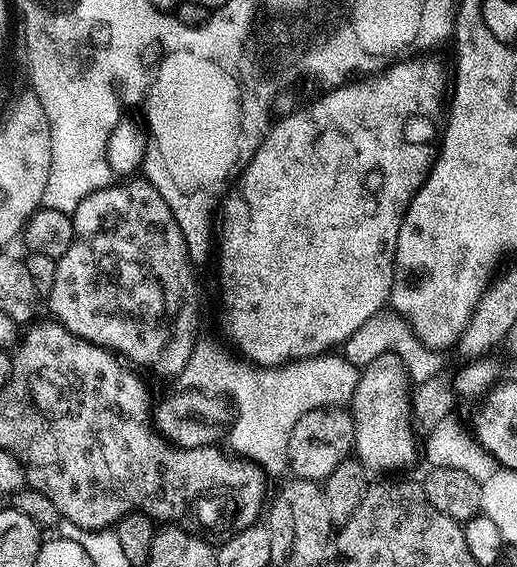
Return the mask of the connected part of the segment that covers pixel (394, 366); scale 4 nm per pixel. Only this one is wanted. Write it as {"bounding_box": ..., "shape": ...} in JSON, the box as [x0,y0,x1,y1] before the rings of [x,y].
{"bounding_box":[349,352,419,471],"shape":[[[387,352],[362,367],[360,373],[360,379],[349,403],[349,413],[356,430],[354,440],[356,457],[370,471],[373,471],[377,466],[402,466],[406,471],[413,467],[416,458],[417,460],[419,458],[419,440],[416,440],[413,432],[411,379],[407,375],[405,366],[398,354]]]}

